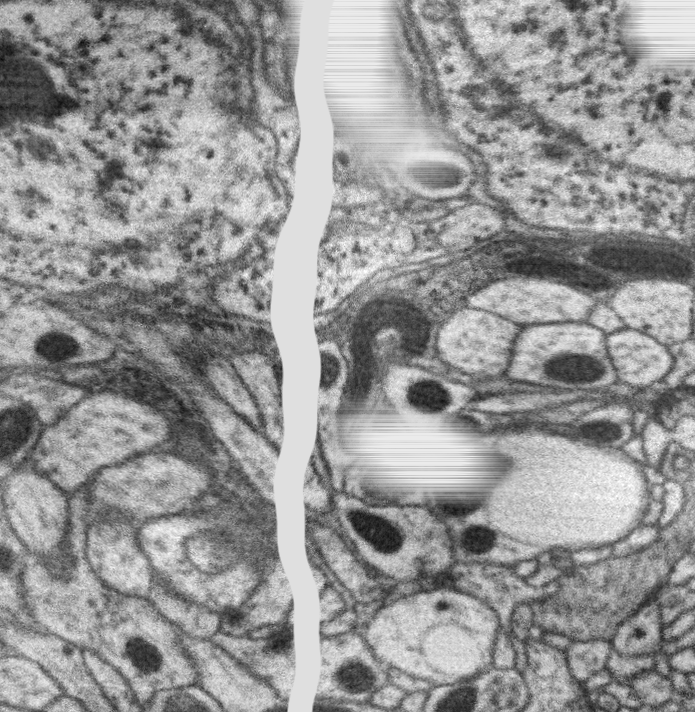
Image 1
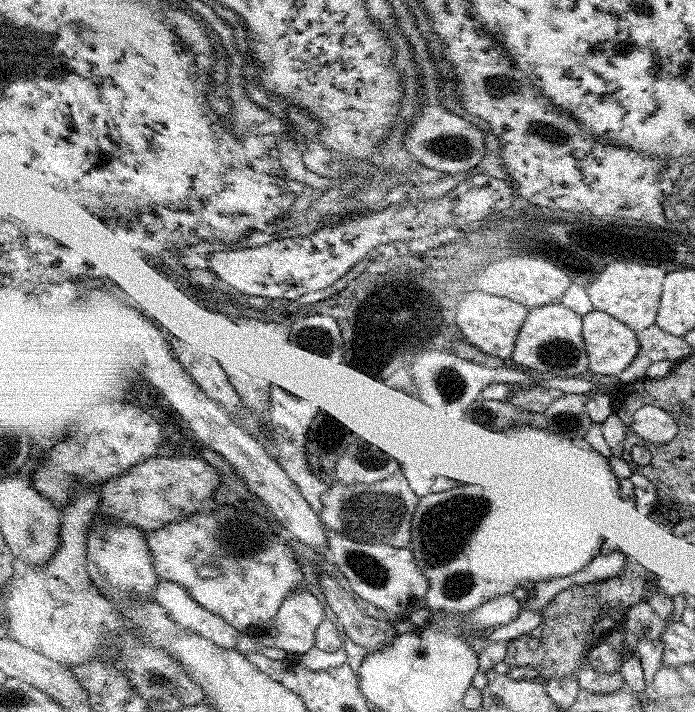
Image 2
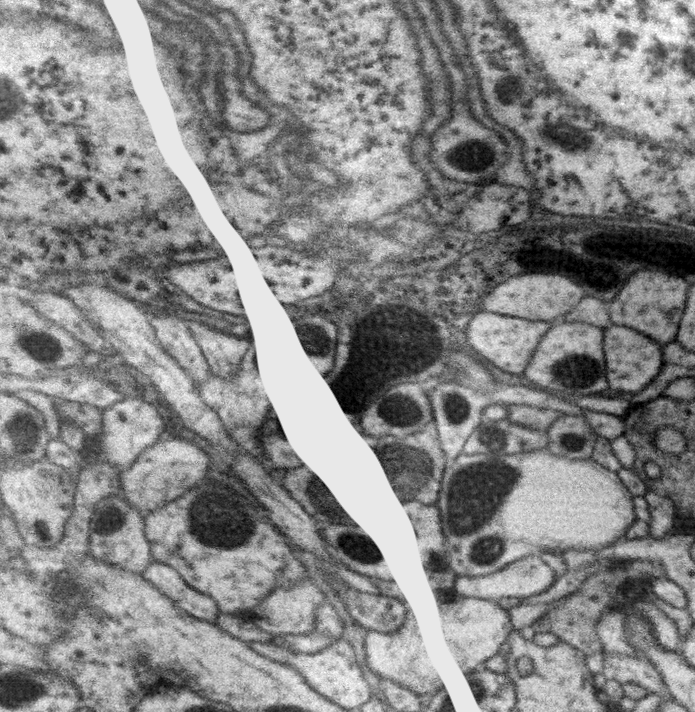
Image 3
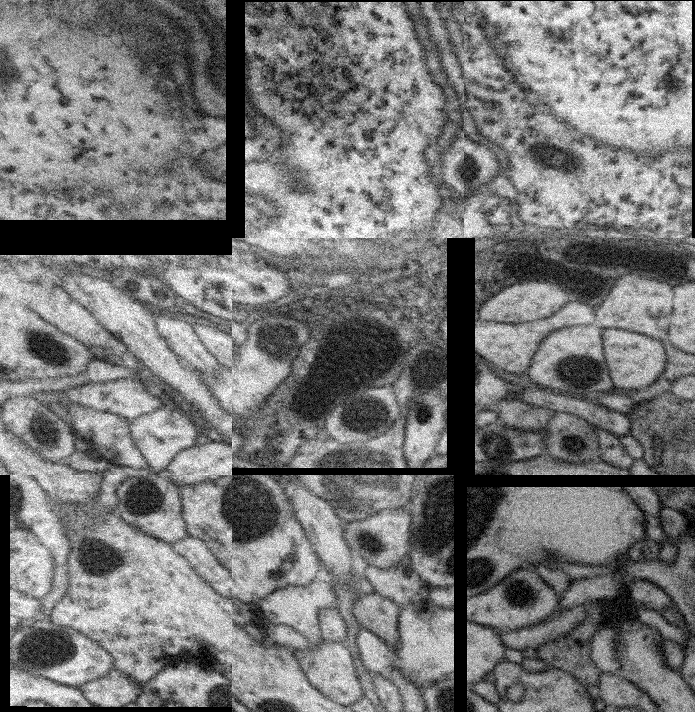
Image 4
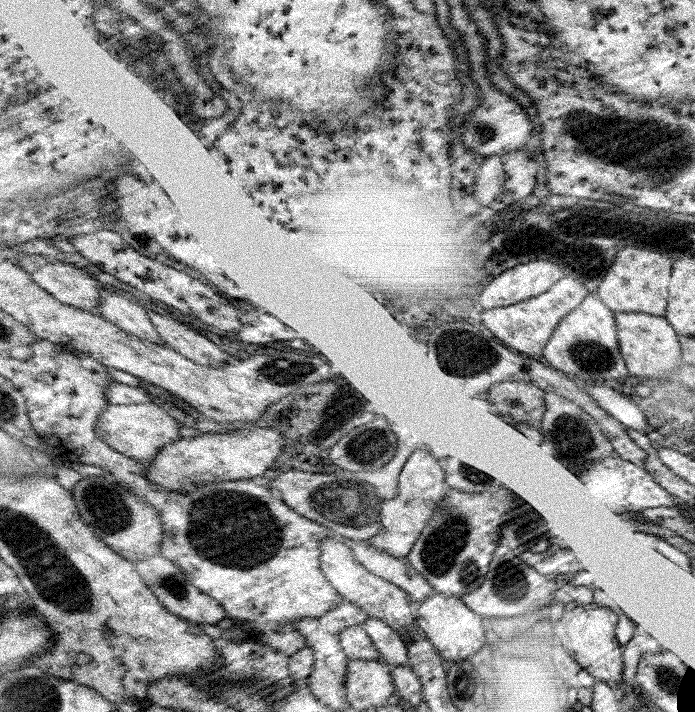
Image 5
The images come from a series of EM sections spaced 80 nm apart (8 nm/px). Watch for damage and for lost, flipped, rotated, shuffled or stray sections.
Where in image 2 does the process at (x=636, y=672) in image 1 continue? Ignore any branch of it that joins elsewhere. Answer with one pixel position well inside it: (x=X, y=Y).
(x=597, y=683)

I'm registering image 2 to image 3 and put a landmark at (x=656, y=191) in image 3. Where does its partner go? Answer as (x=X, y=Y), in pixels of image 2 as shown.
(x=639, y=188)

